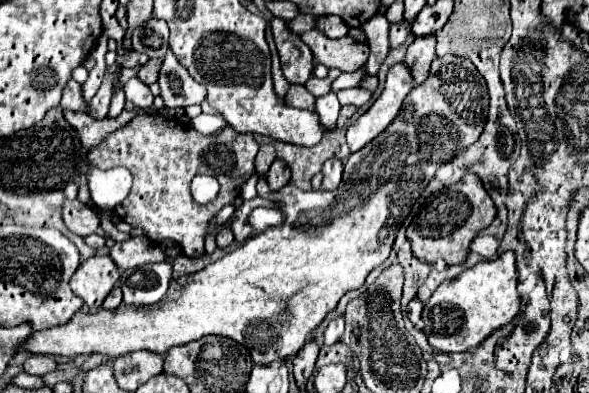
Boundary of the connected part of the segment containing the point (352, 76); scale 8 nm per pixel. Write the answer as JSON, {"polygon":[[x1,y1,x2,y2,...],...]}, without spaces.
{"polygon":[[363,67,359,69,359,71,355,71,355,73,341,73,333,83,331,83,331,91,341,91,341,89,347,89,347,87,355,87,355,85,359,85,359,81,365,77,365,73,363,73]]}

